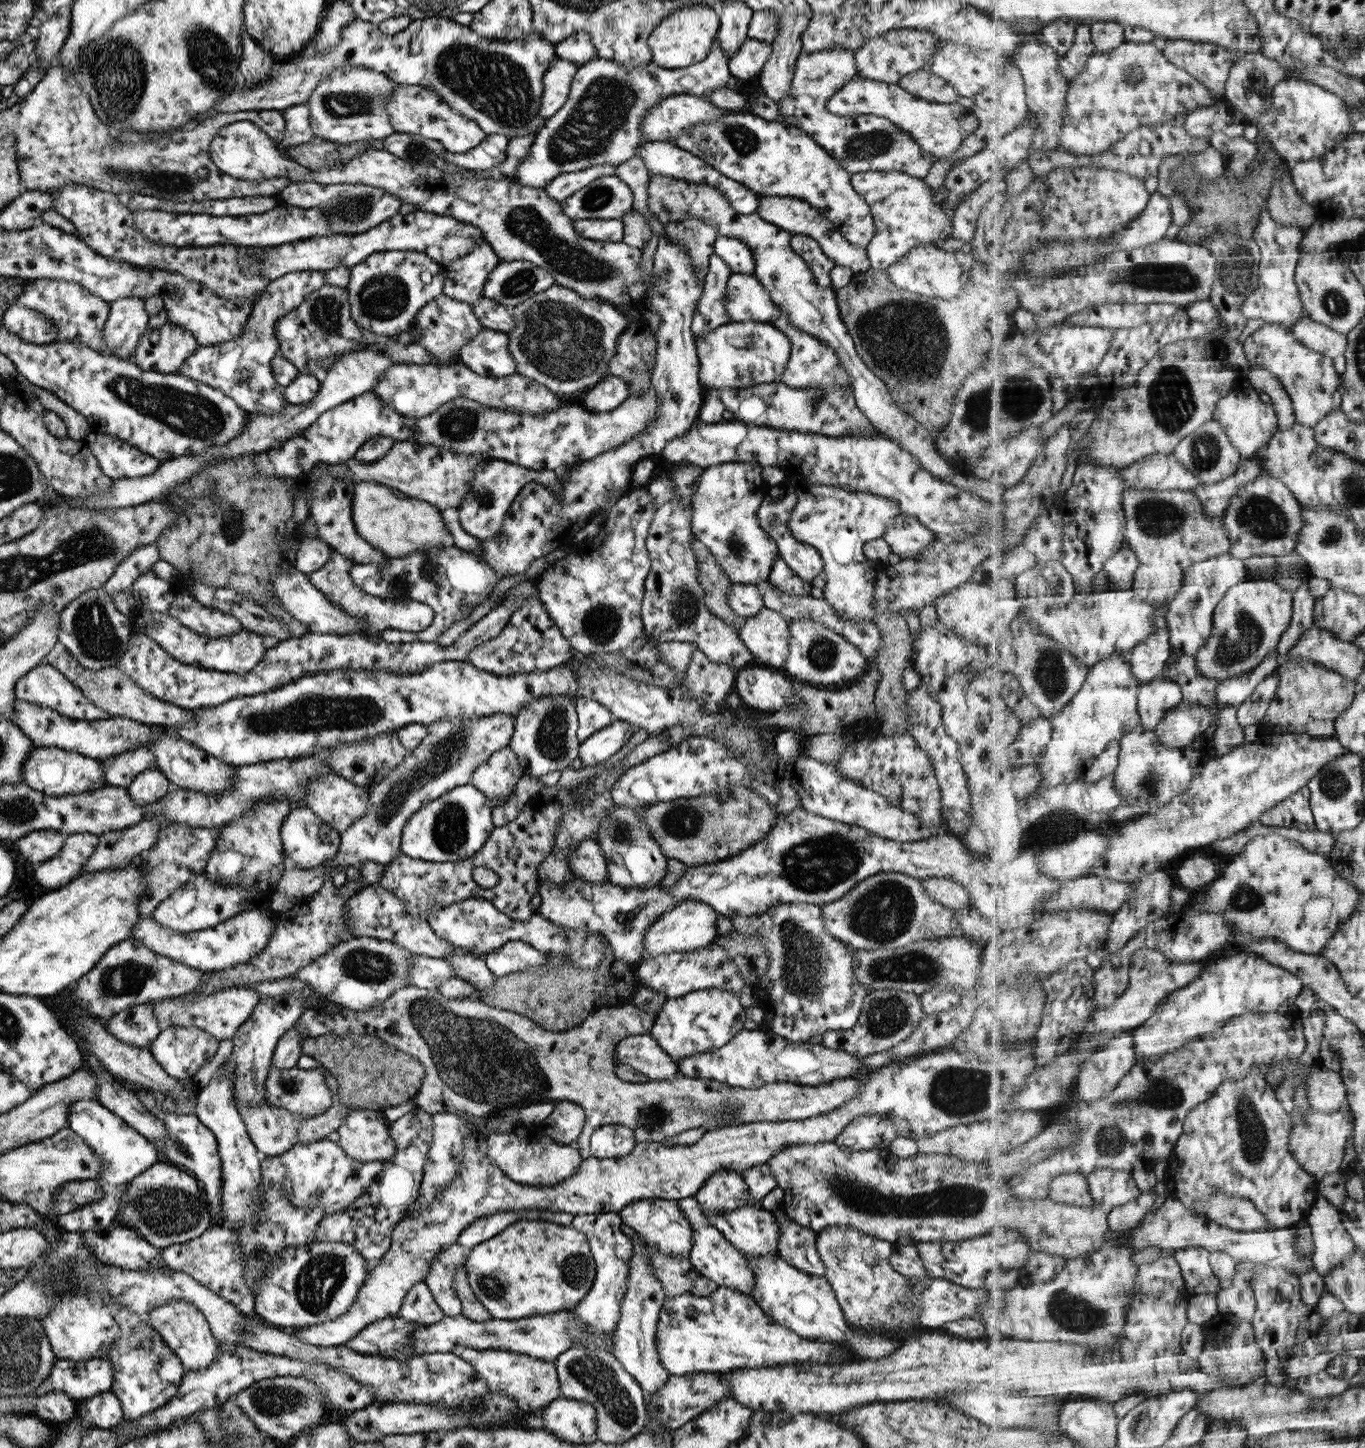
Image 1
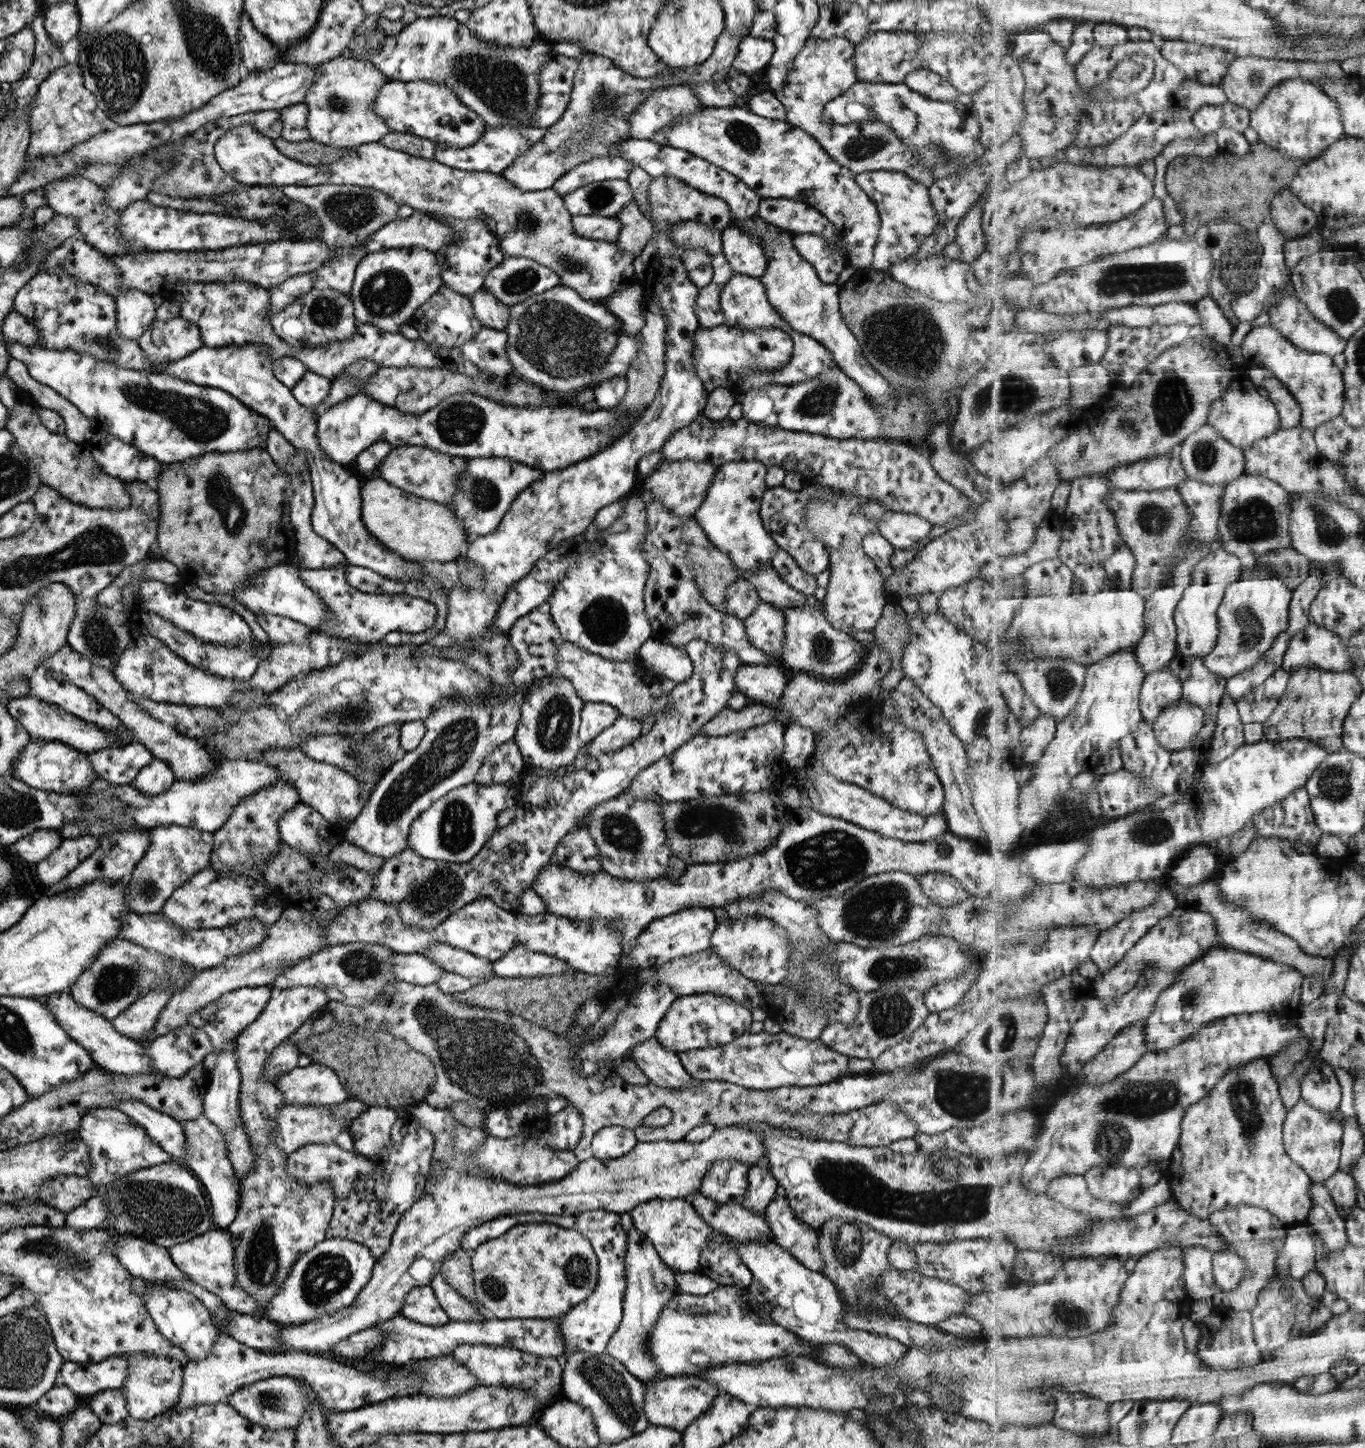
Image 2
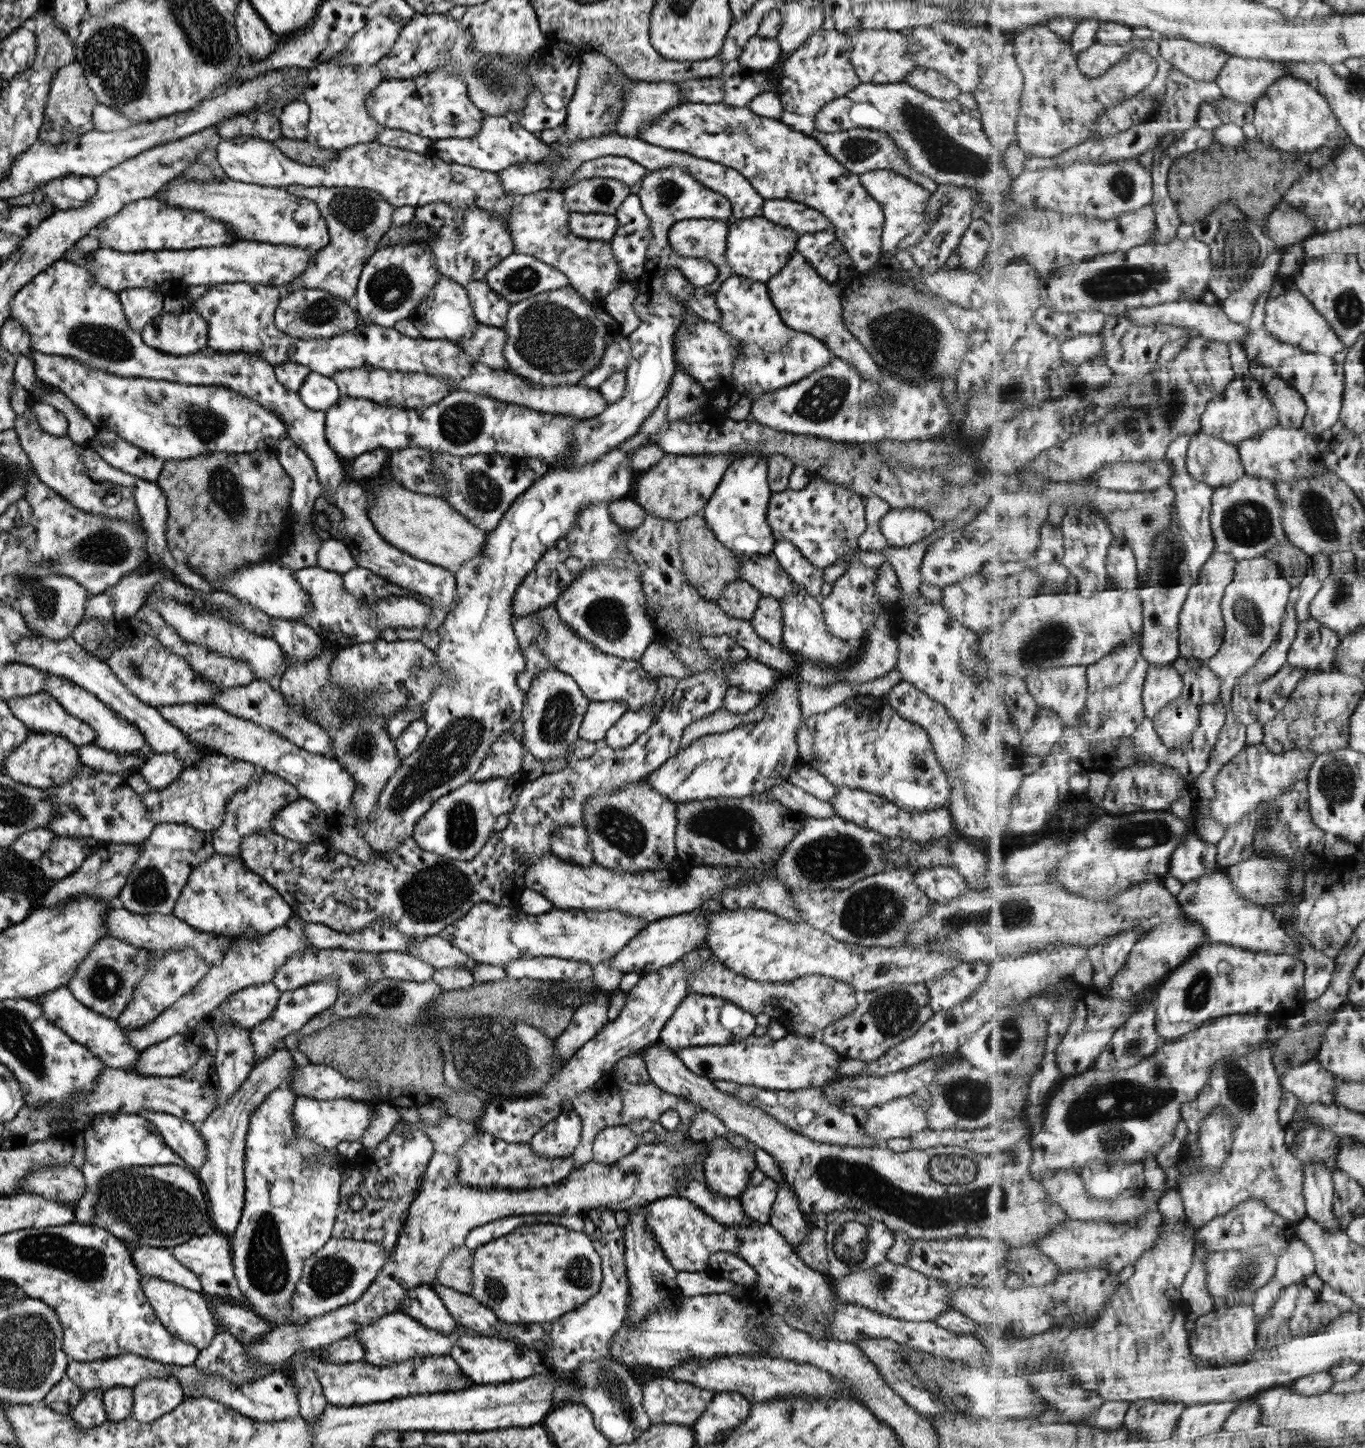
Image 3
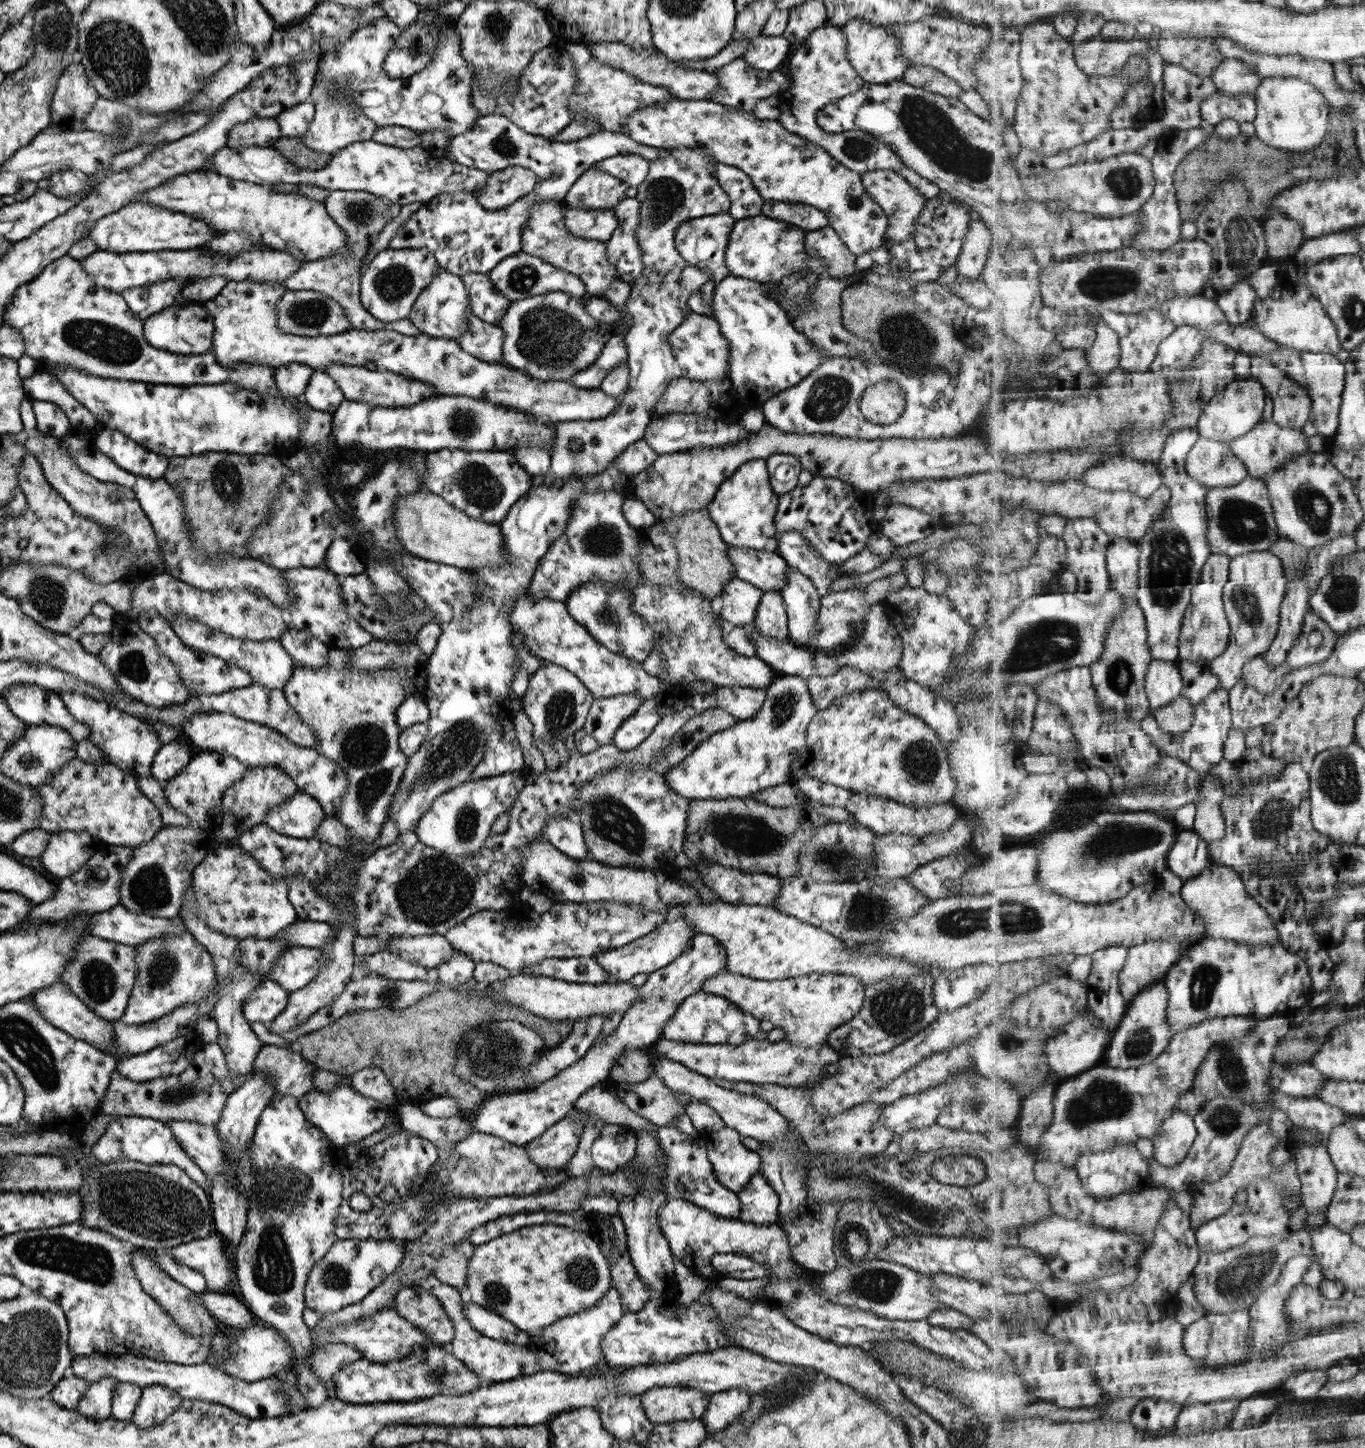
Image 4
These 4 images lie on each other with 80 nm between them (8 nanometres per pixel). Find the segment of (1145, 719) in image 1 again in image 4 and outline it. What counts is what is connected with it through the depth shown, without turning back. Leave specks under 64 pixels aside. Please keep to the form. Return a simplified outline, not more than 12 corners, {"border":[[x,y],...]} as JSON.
{"border":[[1155,659],[1146,676],[1150,712],[1182,696],[1178,661]]}

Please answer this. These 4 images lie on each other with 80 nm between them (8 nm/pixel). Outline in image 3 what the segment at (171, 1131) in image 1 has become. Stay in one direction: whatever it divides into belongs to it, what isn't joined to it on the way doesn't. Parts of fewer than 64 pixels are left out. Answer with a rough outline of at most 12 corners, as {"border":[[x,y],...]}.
{"border":[[274,1049],[197,1124],[196,1177],[211,1227],[228,1238],[244,1203],[251,1111],[283,1086],[293,1052]]}

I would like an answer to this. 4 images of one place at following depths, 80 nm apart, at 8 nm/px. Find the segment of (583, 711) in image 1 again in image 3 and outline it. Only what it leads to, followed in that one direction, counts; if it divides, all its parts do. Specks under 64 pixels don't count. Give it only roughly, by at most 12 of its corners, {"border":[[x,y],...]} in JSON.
{"border":[[589,701],[578,738],[599,744],[627,707]]}

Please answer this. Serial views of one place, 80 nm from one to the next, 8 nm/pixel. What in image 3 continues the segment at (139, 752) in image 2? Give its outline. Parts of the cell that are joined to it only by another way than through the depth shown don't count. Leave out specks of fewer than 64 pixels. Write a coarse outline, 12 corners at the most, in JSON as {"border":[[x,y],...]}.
{"border":[[79,746],[81,765],[123,778],[140,768],[132,754]]}

